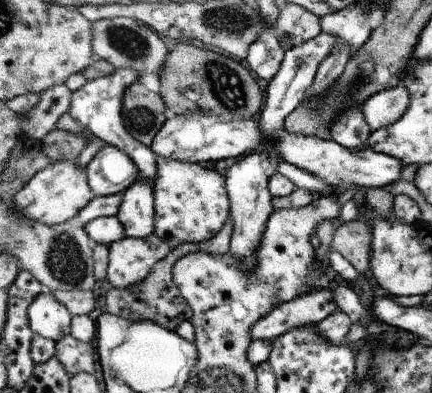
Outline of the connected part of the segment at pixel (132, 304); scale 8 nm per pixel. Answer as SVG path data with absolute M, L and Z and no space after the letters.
M230 220L223 226L222 230L219 230L218 234L215 234L214 238L211 238L211 241L199 242L199 244L185 242L183 245L175 246L165 258L159 260L159 262L151 268L151 272L149 272L139 284L133 284L133 286L129 286L129 288L111 288L111 290L107 292L107 296L105 296L107 312L114 316L130 319L132 322L137 322L137 320L149 320L158 323L161 327L166 327L168 330L176 331L181 322L186 322L191 319L192 310L185 301L185 298L181 296L181 292L179 292L179 288L175 286L175 282L173 282L173 264L175 264L181 256L187 256L187 254L193 254L193 252L206 251L211 252L211 254L226 254L230 252L232 234L233 220Z

